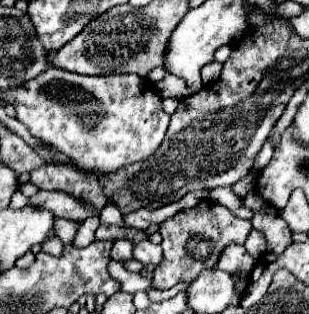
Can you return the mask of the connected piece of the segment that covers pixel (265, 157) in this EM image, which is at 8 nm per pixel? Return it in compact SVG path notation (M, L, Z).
M268 139L268 141L266 141L266 145L260 149L260 153L258 153L258 157L256 157L256 161L254 161L254 171L260 171L260 169L270 161L272 151L274 151L274 147L272 147L272 141Z

